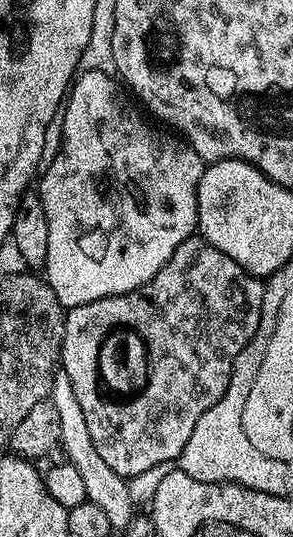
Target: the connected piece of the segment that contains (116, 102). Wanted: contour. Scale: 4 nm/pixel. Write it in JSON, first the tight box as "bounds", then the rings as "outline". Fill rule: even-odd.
{"bounds":[39,71,207,309],"outline":[[[81,71],[74,78],[63,104],[63,114],[60,116],[61,148],[59,153],[55,157],[55,161],[51,161],[51,169],[42,171],[39,175],[39,183],[41,179],[39,194],[43,201],[43,213],[47,213],[47,261],[43,268],[43,278],[51,285],[55,297],[59,297],[61,306],[66,309],[87,305],[91,301],[99,301],[103,297],[115,297],[116,295],[126,295],[129,291],[142,290],[152,281],[155,273],[159,273],[159,269],[163,269],[163,265],[167,265],[171,253],[175,253],[175,249],[179,249],[179,245],[183,245],[183,241],[187,241],[198,230],[197,186],[207,166],[205,160],[201,159],[199,153],[195,153],[195,149],[180,138],[174,137],[164,130],[156,131],[152,127],[154,124],[140,110],[137,112],[133,108],[132,102],[134,103],[134,100],[126,94],[122,84],[110,72]]]}

